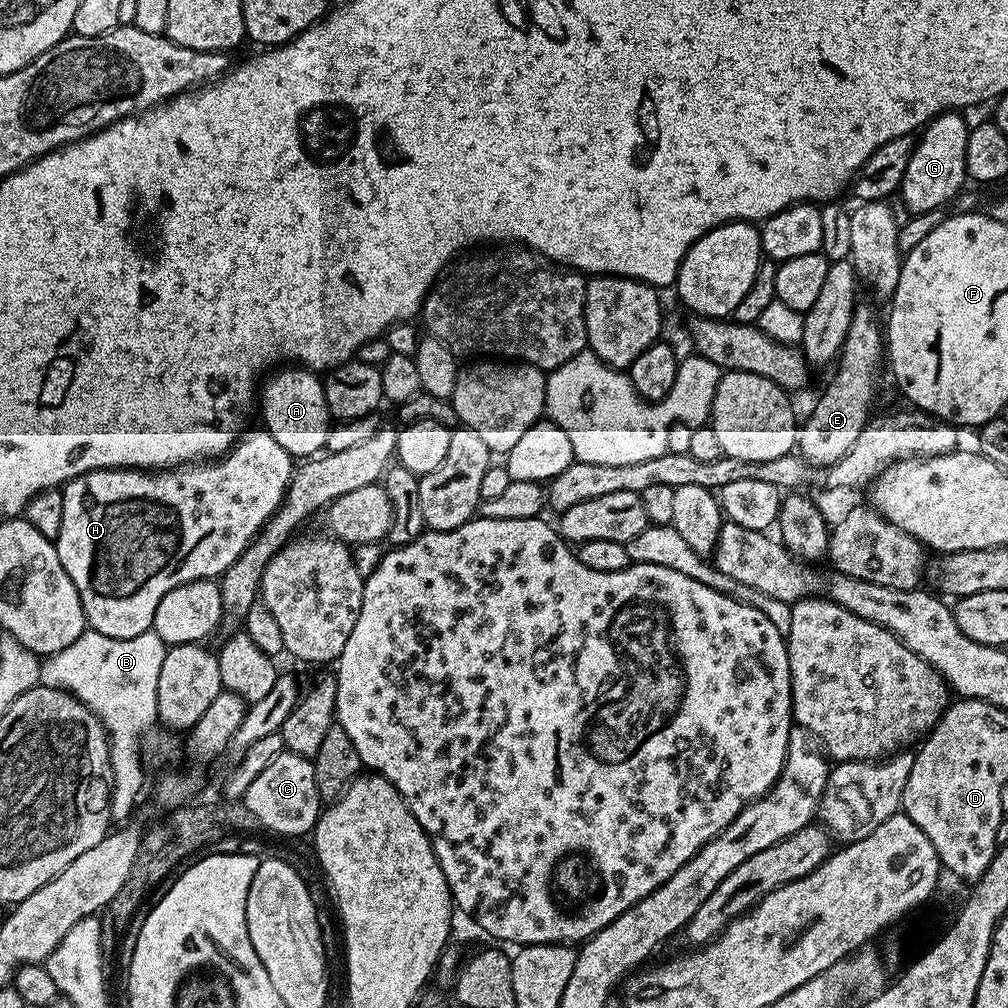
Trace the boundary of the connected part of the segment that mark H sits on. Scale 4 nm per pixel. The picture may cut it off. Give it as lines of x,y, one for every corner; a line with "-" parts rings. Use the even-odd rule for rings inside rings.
245,431
229,452
211,462
178,464
175,468
163,470
99,468
93,472
87,472
84,476
76,476
63,485
62,530
58,530
58,538
54,543
58,558
62,562
62,570
66,570
66,574
70,574
70,582
74,582
74,590
78,590
84,619
91,631
106,634
106,638
138,638
138,634
151,629
154,614
158,610
158,602
162,602
162,598
166,598
166,594
170,594
170,590
195,580
220,578
228,567
238,561
239,556
250,546
252,539
264,529
265,524
272,519
273,514
280,509
280,504
284,501
284,495
292,481
294,457
286,450
282,450
282,446
278,446
278,442
274,442
274,438
270,438
268,432
252,431

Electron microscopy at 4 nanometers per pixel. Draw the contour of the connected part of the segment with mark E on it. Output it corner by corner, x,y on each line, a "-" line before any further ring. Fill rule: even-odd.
857,307
854,318
850,322
850,330
846,334
846,342
840,350
836,373
832,381
824,388
824,393
816,400
808,421
803,421
798,432
798,455
813,469
823,470
830,467
838,458
845,456
858,442
862,430
870,422
868,411
872,408
872,395
876,392
876,367
886,356
886,340
882,335
882,324
876,321
876,312
872,308

